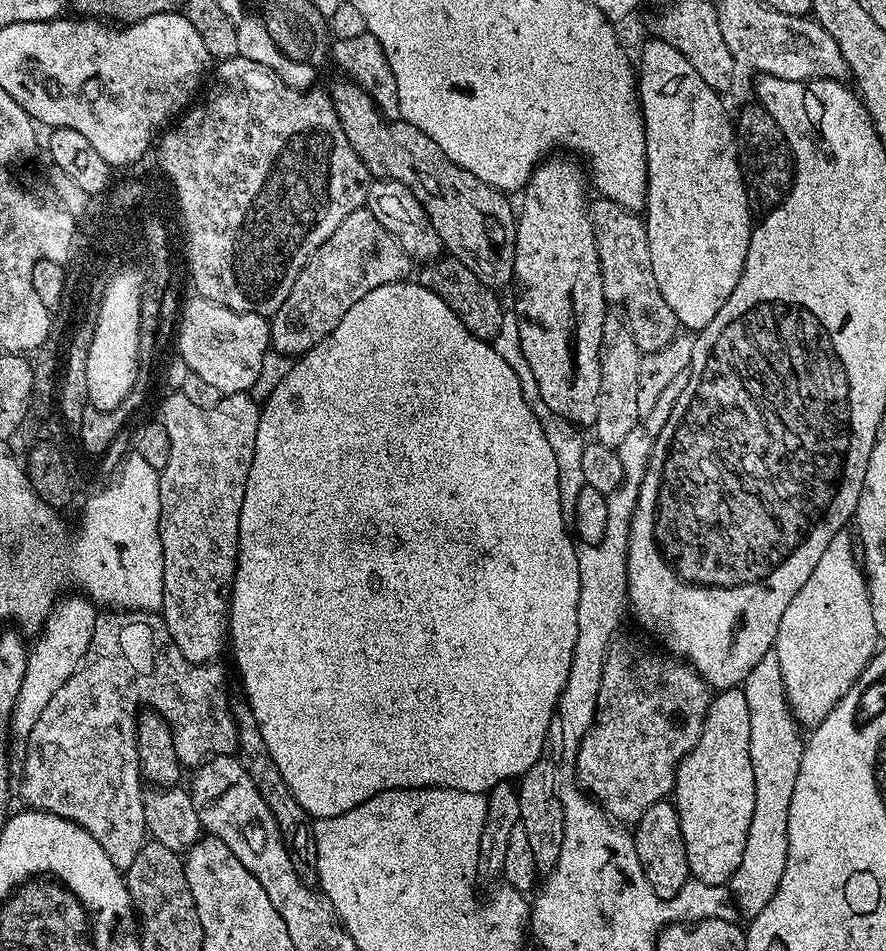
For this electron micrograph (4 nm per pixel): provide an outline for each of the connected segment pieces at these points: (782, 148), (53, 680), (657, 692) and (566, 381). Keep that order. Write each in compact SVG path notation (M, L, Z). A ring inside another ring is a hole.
M751 102L734 120L734 139L740 161L740 175L748 190L751 203L761 204L764 210L771 210L780 203L787 189L792 187L794 161L788 151L788 143L774 118L758 102Z
M83 595L63 600L48 615L36 650L31 651L26 666L26 678L16 704L48 704L52 695L68 681L88 652L92 632L98 623L95 605Z
M613 639L608 645L602 668L602 686L598 688L596 720L587 734L580 737L574 767L580 775L579 783L613 820L635 822L646 814L646 810L650 810L650 806L673 795L676 767L684 761L686 754L690 754L690 750L694 750L714 692L692 665L683 659L667 651L655 652L636 640L620 639Z
M545 159L533 171L522 189L520 204L518 200L514 284L520 287L520 297L516 300L514 316L520 349L530 366L534 392L540 395L543 407L574 425L592 426L596 423L596 403L600 397L600 343L606 315L604 279L600 273L601 247L598 228L588 217L584 180L579 170L564 160L552 159Z

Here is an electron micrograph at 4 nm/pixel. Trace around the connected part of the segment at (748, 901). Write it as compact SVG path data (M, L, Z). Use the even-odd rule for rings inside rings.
M775 650L768 652L766 658L762 658L754 670L750 670L742 687L746 694L746 706L750 706L750 762L754 766L756 797L754 818L750 818L750 834L746 838L746 850L742 850L742 862L738 862L738 870L734 870L728 885L737 911L742 916L751 918L757 916L776 893L778 882L782 882L782 870L786 870L788 811L805 741L802 736L800 740L802 728L796 723L788 704L782 666L778 666Z

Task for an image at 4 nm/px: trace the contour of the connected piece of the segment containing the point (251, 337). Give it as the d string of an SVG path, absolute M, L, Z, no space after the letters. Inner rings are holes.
M193 298L188 300L187 313L182 314L183 329L176 335L178 356L181 361L184 359L183 367L191 375L211 382L224 396L233 396L236 392L248 394L262 370L265 354L270 351L270 324L256 312L224 312L225 308L207 298L201 303Z

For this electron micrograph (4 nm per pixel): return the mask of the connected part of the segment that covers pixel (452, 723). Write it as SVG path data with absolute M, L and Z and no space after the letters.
M397 282L378 286L378 290L370 290L366 298L358 298L350 310L314 346L304 353L289 367L286 378L274 386L274 390L263 401L258 422L258 434L254 442L254 458L250 462L250 474L246 478L246 494L242 498L238 538L240 549L236 552L234 571L230 581L232 600L230 596L230 652L236 655L236 668L244 679L244 692L248 704L253 708L254 717L258 722L258 730L266 740L267 749L286 778L286 786L290 786L290 794L298 800L304 811L312 818L325 820L346 814L358 806L375 801L380 791L388 792L401 788L431 788L443 786L446 788L461 788L467 792L481 794L491 793L494 786L515 781L529 770L542 752L542 742L553 717L560 707L560 696L566 686L566 678L570 674L570 666L574 658L574 646L578 638L578 544L566 523L566 514L560 505L558 490L557 463L554 462L554 452L546 442L544 425L541 424L537 409L528 405L526 390L518 382L518 374L510 370L506 358L498 354L489 341L480 340L462 326L458 314L438 298L430 289L423 288L418 282Z

